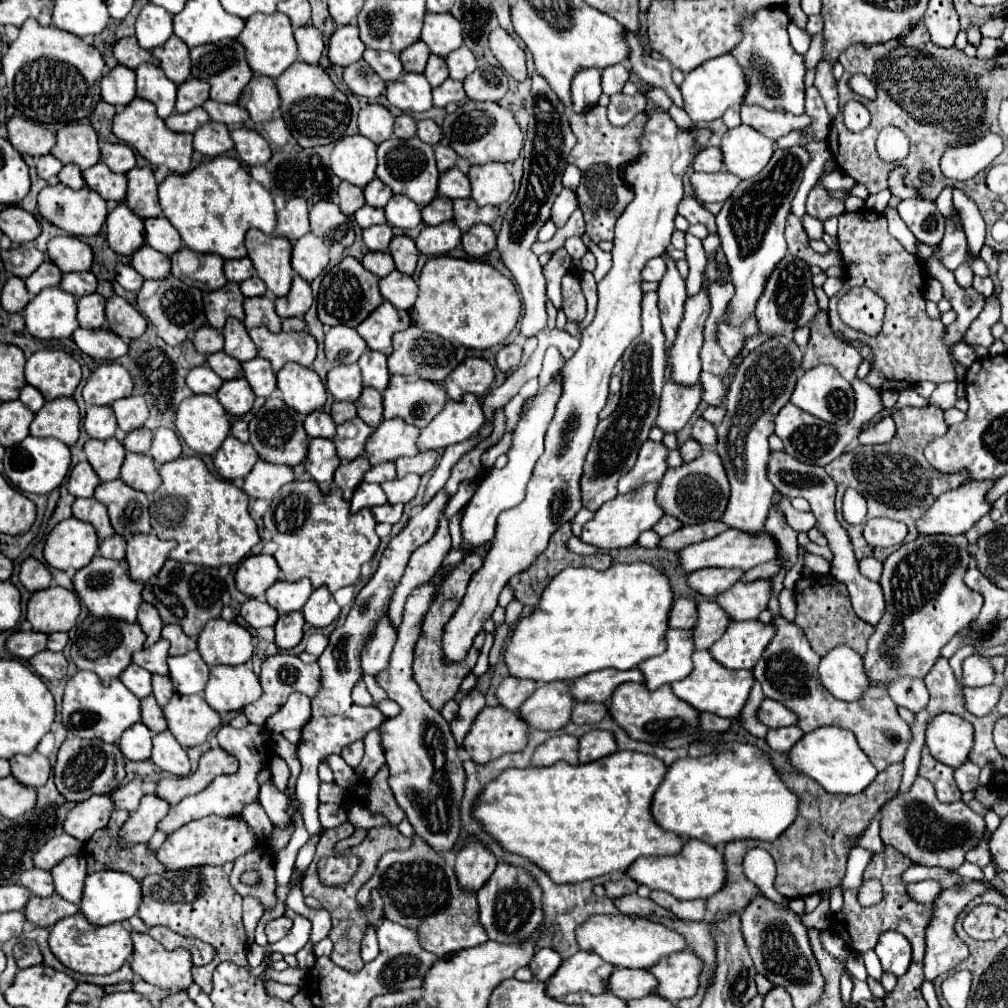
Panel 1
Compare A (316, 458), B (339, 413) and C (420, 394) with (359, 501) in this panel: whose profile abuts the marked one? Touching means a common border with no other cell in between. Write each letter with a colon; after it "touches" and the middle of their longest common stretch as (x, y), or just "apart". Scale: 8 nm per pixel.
A: apart
B: apart
C: apart

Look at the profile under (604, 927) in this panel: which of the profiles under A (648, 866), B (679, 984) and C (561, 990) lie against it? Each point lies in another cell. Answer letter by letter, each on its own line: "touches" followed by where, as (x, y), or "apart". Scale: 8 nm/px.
A: apart
B: touches (668, 955)
C: touches (599, 956)

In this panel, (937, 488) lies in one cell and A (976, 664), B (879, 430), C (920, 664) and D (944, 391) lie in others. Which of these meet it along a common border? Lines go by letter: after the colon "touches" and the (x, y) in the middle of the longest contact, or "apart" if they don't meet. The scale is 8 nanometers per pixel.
A: apart
B: touches (889, 440)
C: touches (913, 540)
D: touches (937, 406)

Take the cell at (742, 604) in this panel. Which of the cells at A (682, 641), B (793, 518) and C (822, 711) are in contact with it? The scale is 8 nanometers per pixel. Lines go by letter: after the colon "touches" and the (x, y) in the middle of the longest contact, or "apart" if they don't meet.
A: apart
B: apart
C: touches (772, 593)

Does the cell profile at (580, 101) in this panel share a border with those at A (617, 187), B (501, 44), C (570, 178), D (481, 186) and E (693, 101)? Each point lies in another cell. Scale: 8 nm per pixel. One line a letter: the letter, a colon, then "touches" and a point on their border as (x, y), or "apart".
A: touches (584, 110)
B: apart
C: apart
D: apart
E: apart

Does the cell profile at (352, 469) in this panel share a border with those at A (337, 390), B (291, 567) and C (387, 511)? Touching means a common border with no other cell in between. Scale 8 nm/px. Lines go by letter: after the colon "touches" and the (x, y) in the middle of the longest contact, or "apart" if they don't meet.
A: apart
B: touches (342, 492)
C: apart

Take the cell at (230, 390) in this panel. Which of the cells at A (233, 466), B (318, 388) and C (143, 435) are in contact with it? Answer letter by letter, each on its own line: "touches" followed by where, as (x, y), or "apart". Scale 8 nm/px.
A: apart
B: apart
C: apart

